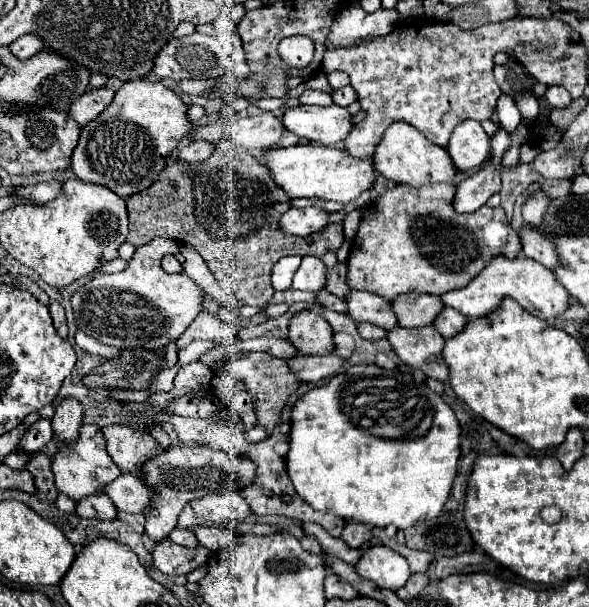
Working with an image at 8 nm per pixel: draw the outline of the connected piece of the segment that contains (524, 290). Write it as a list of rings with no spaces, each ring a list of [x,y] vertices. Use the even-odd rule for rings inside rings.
[[[495,257],[475,279],[471,279],[469,285],[441,295],[447,307],[453,307],[467,317],[481,317],[495,311],[503,297],[513,297],[525,311],[539,319],[555,319],[569,305],[569,293],[555,281],[553,273],[547,267],[539,265],[537,261],[525,257],[517,259]]]

